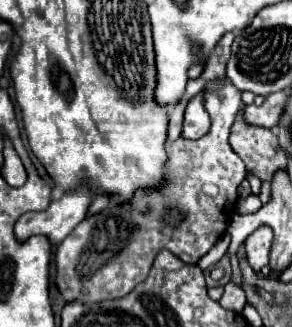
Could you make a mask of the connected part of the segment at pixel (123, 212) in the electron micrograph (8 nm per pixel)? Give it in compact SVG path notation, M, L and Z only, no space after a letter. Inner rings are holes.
M216 79L210 81L204 87L204 109L208 111L212 119L212 129L208 135L202 139L176 139L172 141L166 151L168 151L168 179L166 185L158 191L144 193L138 191L136 197L130 203L120 205L110 205L98 215L86 217L58 247L54 253L56 261L56 287L64 295L66 303L78 301L78 303L100 303L104 299L118 299L128 295L138 283L142 283L148 277L148 271L152 267L152 261L160 249L170 249L178 259L184 263L196 265L200 257L204 257L210 247L222 237L226 231L228 219L234 215L236 209L236 199L238 199L238 185L246 177L246 167L242 159L232 151L228 143L230 127L236 119L236 113L242 109L242 99L240 91L228 83L226 79ZM170 207L178 207L184 213L184 221L180 227L168 227L164 225L164 215Z

